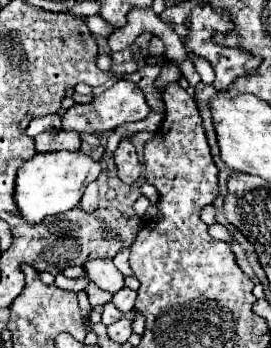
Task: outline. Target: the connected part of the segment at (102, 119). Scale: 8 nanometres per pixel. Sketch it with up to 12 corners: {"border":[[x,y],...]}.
{"border":[[117,81],[61,117],[65,131],[107,133],[141,121],[141,89]]}

